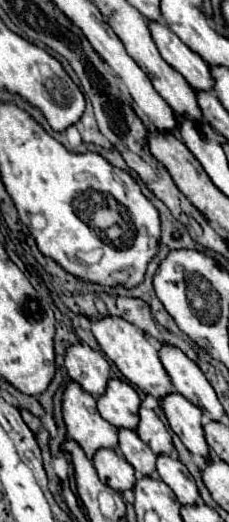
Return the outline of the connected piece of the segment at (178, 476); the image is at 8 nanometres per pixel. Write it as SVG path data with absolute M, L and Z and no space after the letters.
M159 456L157 458L157 474L175 492L177 500L183 506L195 506L199 502L199 490L197 490L195 480L177 458Z

